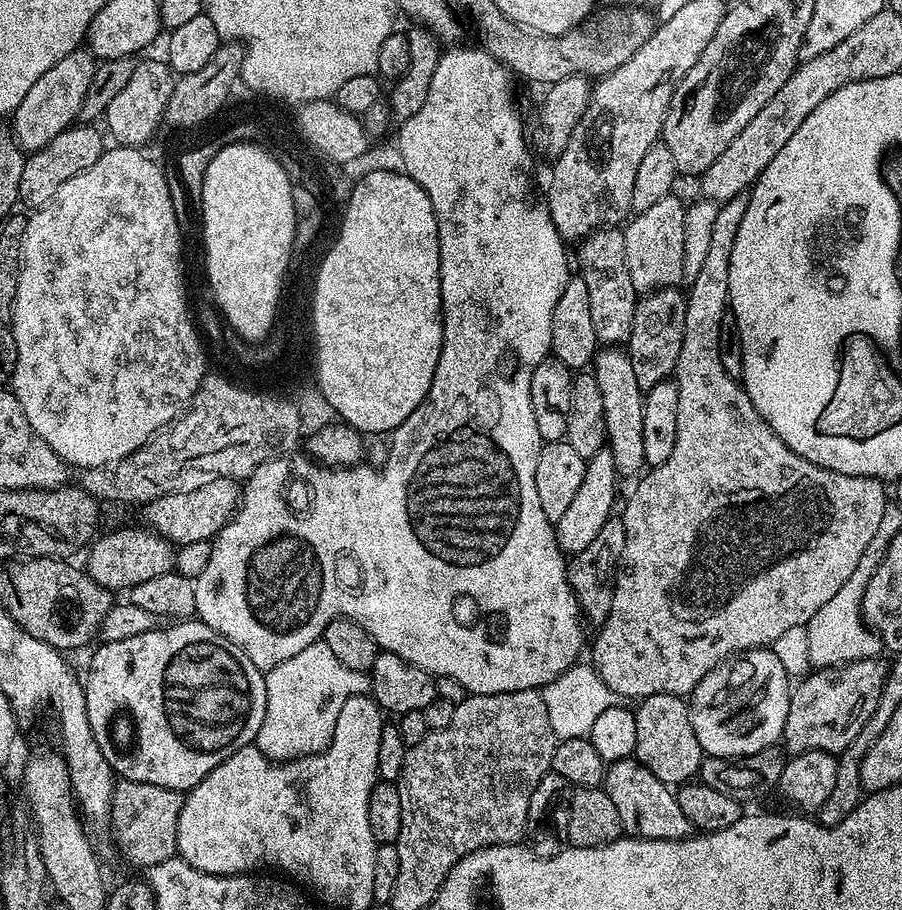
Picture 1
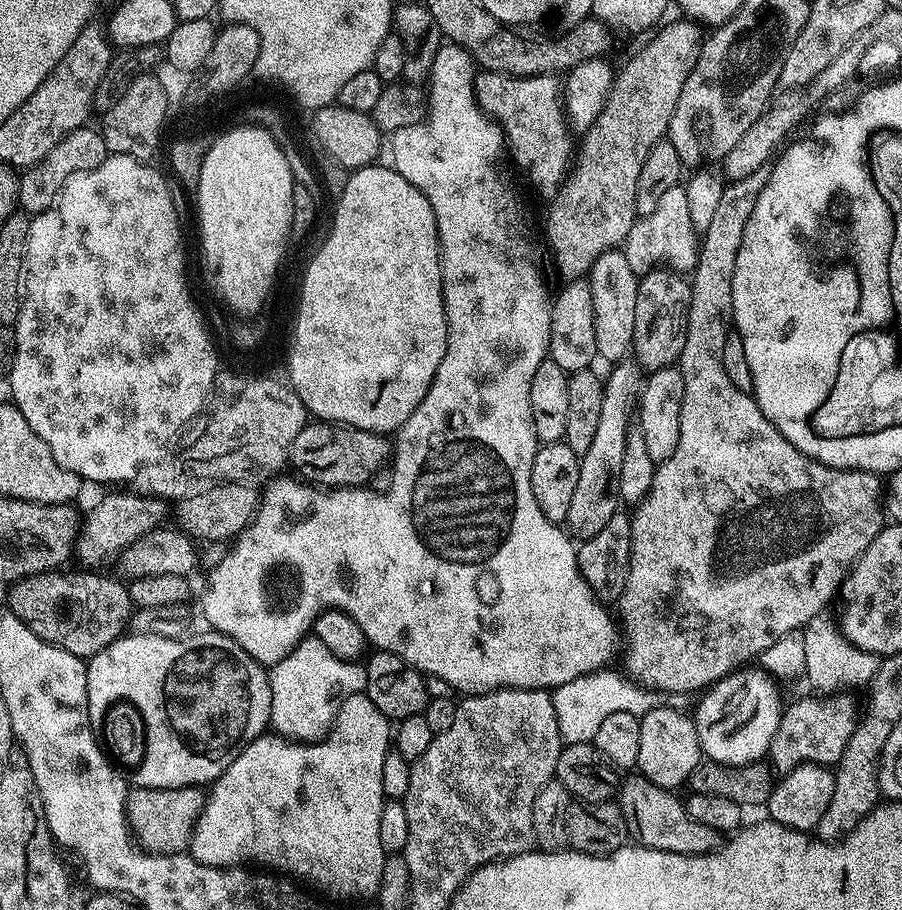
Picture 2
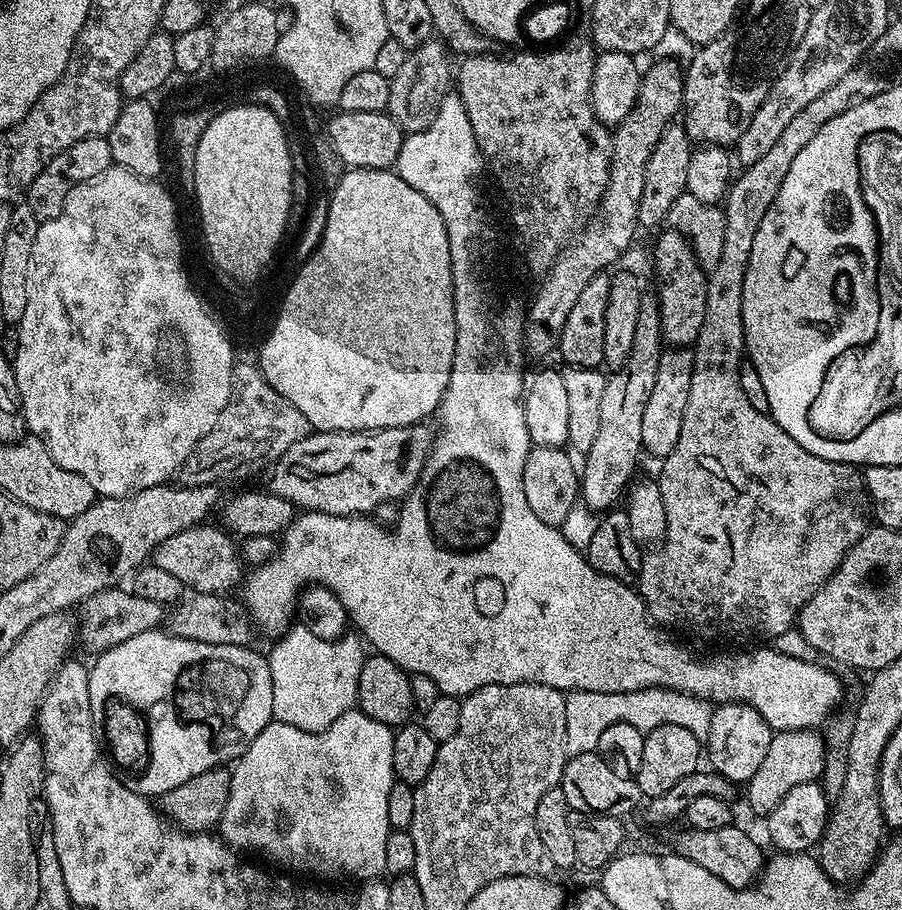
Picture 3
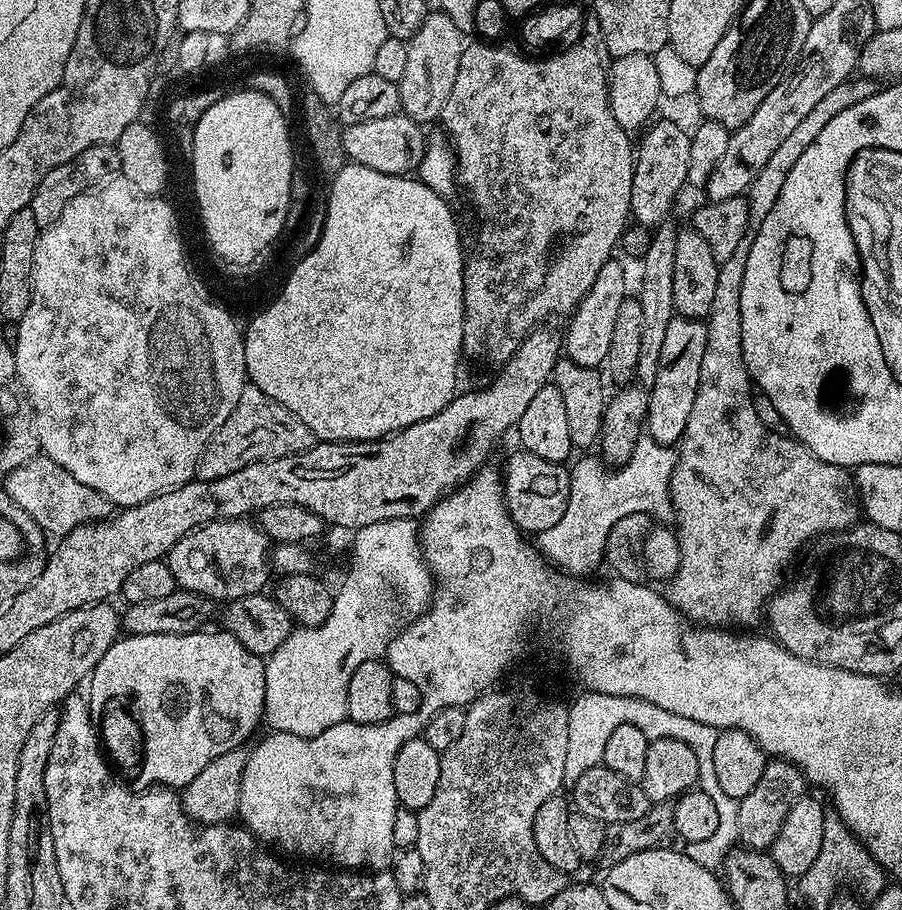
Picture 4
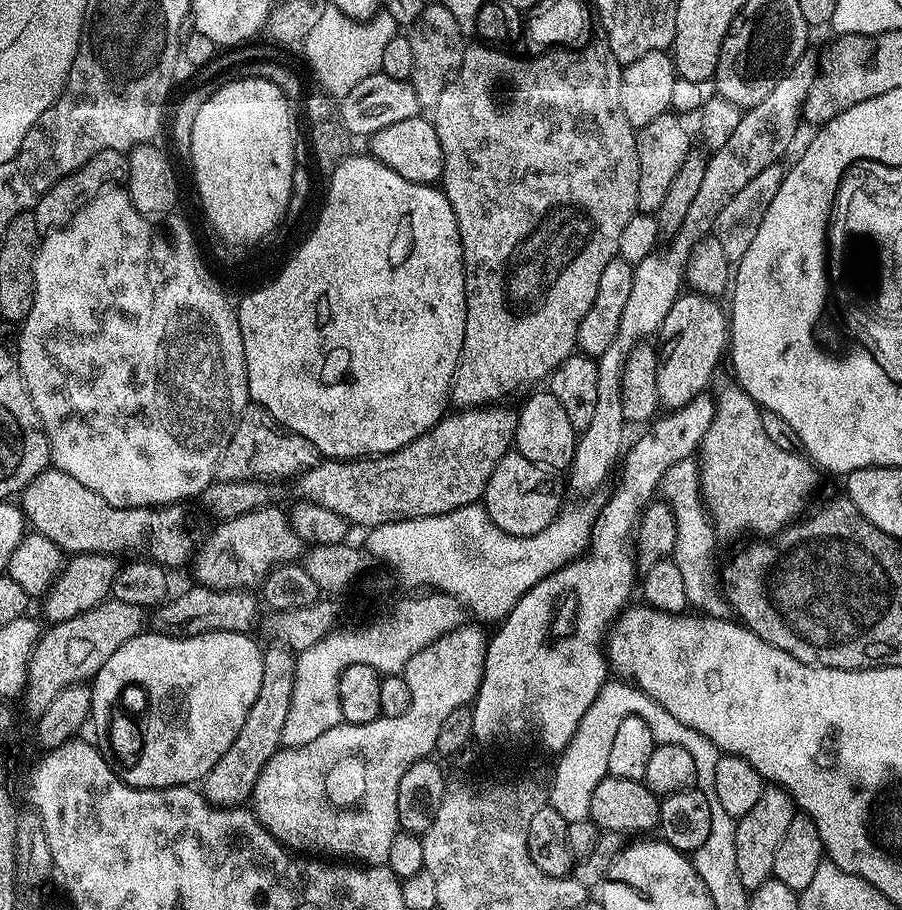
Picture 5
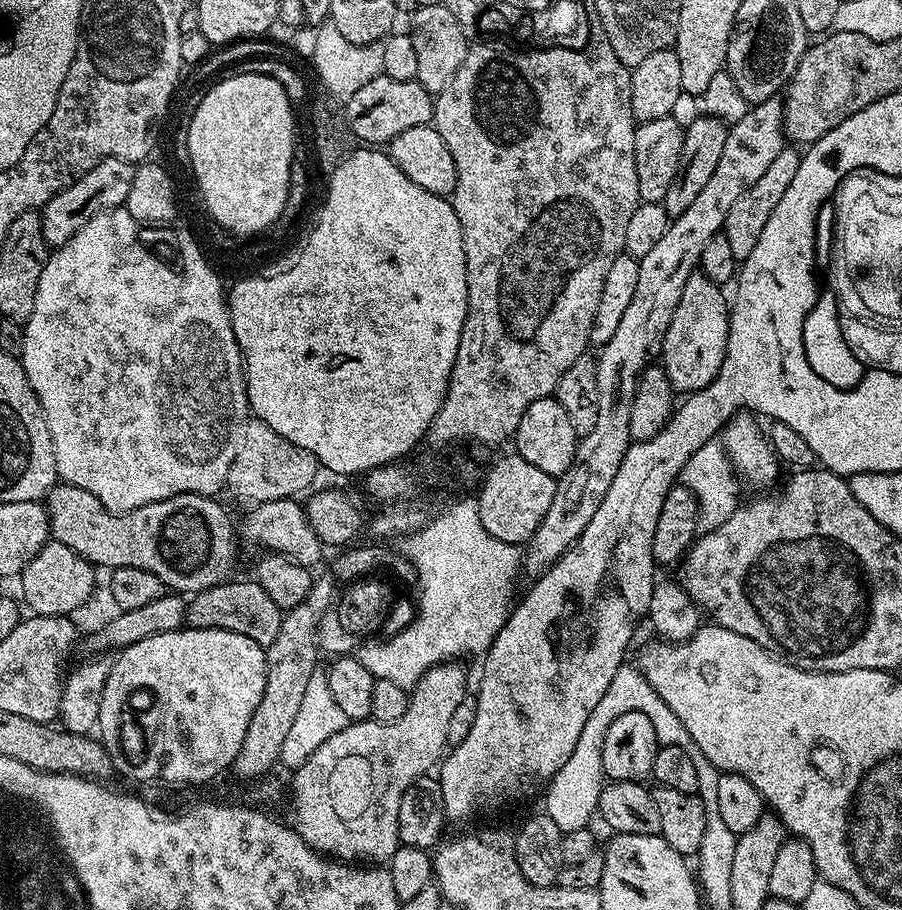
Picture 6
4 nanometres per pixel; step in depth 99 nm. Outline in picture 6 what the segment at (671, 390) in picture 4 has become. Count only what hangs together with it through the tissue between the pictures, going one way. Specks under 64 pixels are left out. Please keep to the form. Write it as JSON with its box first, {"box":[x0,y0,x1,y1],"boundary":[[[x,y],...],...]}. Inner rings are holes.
{"box":[662,270,730,394],"boundary":[[[699,270],[686,278],[686,286],[682,286],[682,298],[678,298],[678,306],[672,311],[662,349],[664,373],[677,393],[691,394],[702,390],[714,382],[722,370],[730,315],[730,304],[727,299],[724,301],[724,292],[721,285],[706,278]]]}

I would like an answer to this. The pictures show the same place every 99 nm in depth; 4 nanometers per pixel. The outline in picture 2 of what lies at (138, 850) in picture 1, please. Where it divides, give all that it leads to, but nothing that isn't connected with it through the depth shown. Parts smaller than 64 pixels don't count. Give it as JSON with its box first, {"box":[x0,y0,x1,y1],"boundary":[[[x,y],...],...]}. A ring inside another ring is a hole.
{"box":[128,787,206,854],"boundary":[[[203,787],[132,788],[128,794],[128,825],[147,851],[158,854],[184,854],[189,851],[192,835],[204,810],[206,792]]]}

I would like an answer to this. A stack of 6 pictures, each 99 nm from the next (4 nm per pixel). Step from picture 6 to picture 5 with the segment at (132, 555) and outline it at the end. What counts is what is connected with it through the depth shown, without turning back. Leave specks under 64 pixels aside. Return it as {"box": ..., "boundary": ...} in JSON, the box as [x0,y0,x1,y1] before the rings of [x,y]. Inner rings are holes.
{"box":[18,466,194,569],"boundary":[[[49,466],[40,472],[19,493],[18,504],[24,514],[24,519],[35,531],[42,533],[50,542],[59,546],[61,553],[79,554],[82,552],[102,552],[105,554],[121,554],[127,548],[136,548],[143,540],[148,540],[152,547],[151,559],[164,565],[165,569],[180,568],[189,563],[194,554],[194,540],[188,529],[188,516],[183,512],[179,503],[160,506],[157,508],[119,508],[110,506],[106,498],[94,494],[87,486],[82,486],[70,474]]]}

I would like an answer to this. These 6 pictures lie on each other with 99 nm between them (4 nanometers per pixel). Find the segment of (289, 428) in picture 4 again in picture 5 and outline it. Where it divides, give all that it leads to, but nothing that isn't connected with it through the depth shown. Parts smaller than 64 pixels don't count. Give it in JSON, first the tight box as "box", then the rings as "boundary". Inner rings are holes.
{"box":[216,408,321,480],"boundary":[[[245,408],[230,442],[222,450],[216,464],[216,480],[254,480],[268,476],[289,476],[312,468],[321,459],[319,450],[313,448],[302,434],[294,434],[282,428],[264,408]]]}

